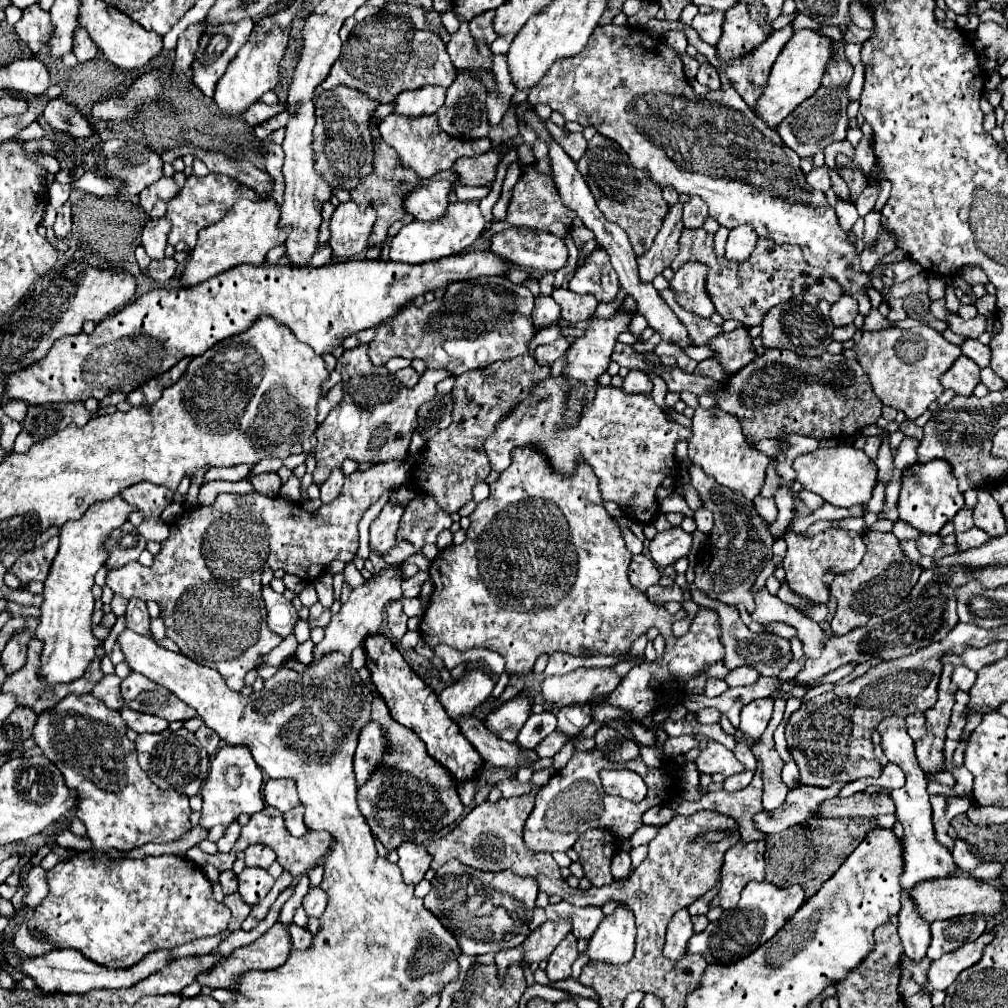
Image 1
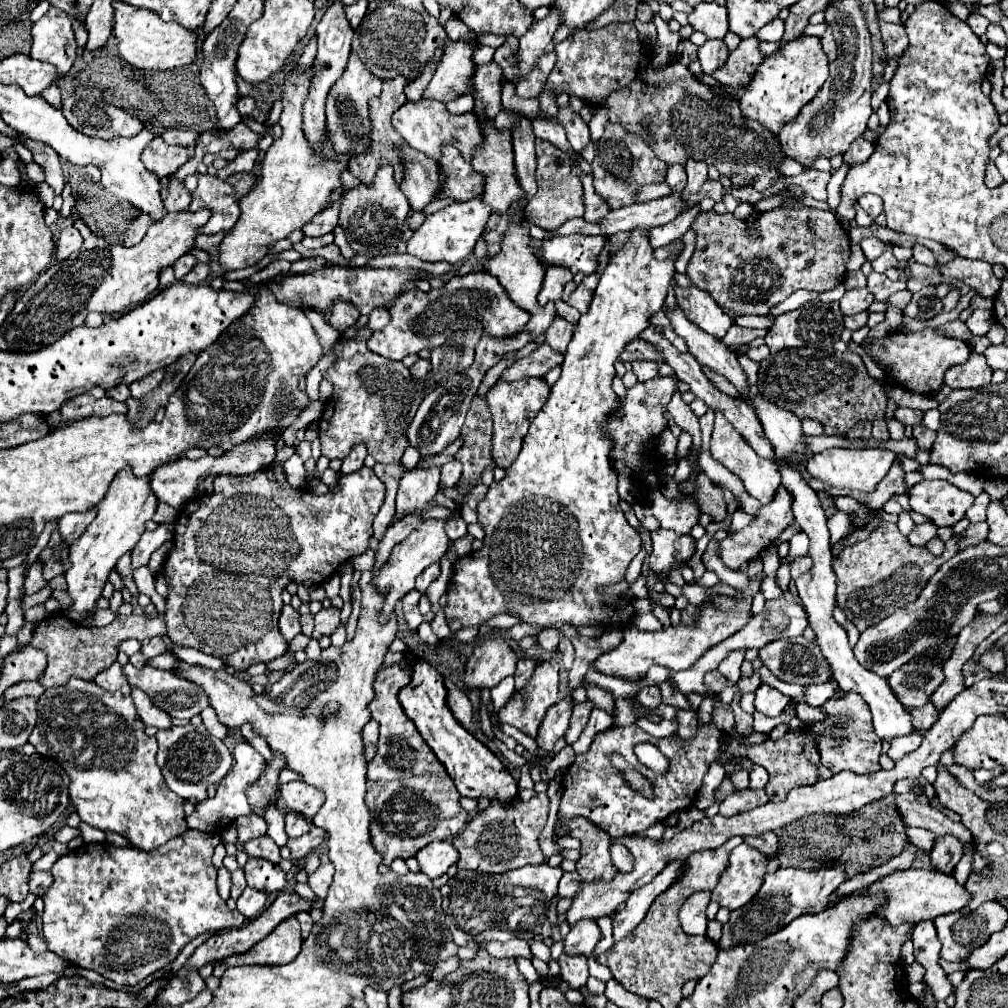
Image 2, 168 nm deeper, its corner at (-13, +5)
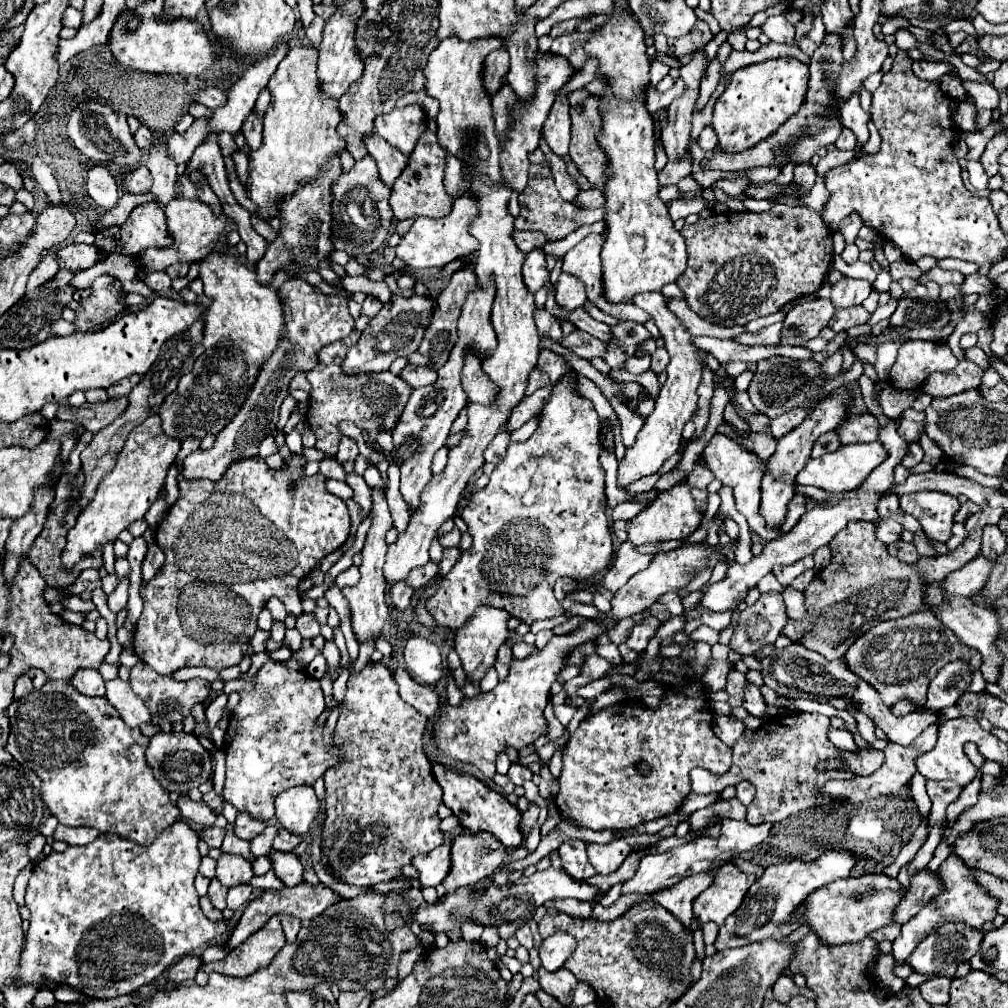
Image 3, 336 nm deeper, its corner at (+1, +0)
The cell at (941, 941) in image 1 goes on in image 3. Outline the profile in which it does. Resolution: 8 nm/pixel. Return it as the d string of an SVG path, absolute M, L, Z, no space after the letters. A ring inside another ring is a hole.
M954 921L954 923L944 923L942 927L938 927L938 931L934 931L932 935L928 935L916 949L914 953L906 959L908 965L912 965L914 971L918 973L930 973L930 975L944 975L944 977L954 977L956 969L960 963L964 961L970 961L980 943L982 943L982 937L992 931L994 925L992 921L990 923L984 923L984 927L968 927L966 923L960 923L960 921Z

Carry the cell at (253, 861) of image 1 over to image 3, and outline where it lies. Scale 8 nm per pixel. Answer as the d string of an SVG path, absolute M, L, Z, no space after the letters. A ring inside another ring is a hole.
M228 825L228 833L226 833L224 843L222 843L220 849L222 849L222 853L226 853L226 855L240 855L240 857L248 859L250 863L256 859L256 857L252 855L250 847L248 847L248 841L238 839L238 837L232 833L232 825Z

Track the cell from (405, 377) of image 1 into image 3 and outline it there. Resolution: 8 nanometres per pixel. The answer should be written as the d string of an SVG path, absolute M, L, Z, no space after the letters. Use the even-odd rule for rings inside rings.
M406 365L400 371L400 377L412 385L412 387L424 387L430 385L436 379L436 373L430 367L420 367L420 365Z

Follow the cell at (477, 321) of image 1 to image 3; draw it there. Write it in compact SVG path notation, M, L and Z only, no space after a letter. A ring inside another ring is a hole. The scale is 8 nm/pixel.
M392 295L392 301L382 307L382 311L370 319L358 343L348 351L342 369L344 373L366 373L366 371L388 371L396 357L408 357L418 351L418 345L424 337L424 331L432 319L432 311L436 309L436 299L432 295L412 295L400 297Z

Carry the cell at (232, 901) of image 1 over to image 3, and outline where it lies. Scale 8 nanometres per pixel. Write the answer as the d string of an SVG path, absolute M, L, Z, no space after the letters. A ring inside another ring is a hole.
M252 885L232 887L232 889L228 891L228 909L238 911L240 907L244 907L244 905L250 901L250 895L252 895Z

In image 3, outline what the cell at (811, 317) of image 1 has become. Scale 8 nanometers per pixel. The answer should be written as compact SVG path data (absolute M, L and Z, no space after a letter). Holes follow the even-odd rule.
M830 299L800 301L786 315L782 327L780 345L804 345L806 341L818 337L818 333L828 325L834 315L834 305Z

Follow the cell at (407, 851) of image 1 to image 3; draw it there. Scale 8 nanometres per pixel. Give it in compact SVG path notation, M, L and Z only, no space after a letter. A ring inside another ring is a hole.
M442 843L426 855L416 855L412 865L418 871L418 881L422 887L440 885L450 869L450 843Z

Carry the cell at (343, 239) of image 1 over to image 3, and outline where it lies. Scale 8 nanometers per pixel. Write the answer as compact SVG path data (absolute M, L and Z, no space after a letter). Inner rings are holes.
M364 157L356 161L356 165L338 177L332 185L332 243L336 249L346 251L348 255L366 255L370 257L374 251L384 247L390 235L392 225L392 209L390 209L390 189L380 181L376 171L376 161L372 157Z

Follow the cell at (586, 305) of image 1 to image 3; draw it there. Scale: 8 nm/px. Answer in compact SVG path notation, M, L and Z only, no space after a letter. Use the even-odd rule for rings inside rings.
M562 273L558 283L556 283L556 289L558 289L558 295L556 295L556 301L558 305L562 305L566 311L572 311L572 309L578 309L584 301L586 301L586 291L584 291L584 283L580 283L580 279L568 275L568 273Z

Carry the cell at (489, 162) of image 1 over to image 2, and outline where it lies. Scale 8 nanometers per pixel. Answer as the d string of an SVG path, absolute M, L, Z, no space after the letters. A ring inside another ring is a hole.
M442 146L438 160L444 182L436 198L452 198L456 202L468 202L482 194L482 176L472 170L470 162L464 162L454 146Z

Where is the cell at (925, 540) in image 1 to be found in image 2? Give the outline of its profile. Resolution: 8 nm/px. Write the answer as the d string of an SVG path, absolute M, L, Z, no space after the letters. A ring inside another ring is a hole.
M924 522L914 526L914 530L908 534L908 542L912 546L924 546L930 538L936 538L936 526L932 522Z

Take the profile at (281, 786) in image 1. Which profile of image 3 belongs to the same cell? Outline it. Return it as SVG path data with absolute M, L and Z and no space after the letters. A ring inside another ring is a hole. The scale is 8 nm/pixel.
M310 785L292 787L276 797L276 819L284 829L288 829L298 837L308 833L312 821L318 815L318 809L320 803Z

